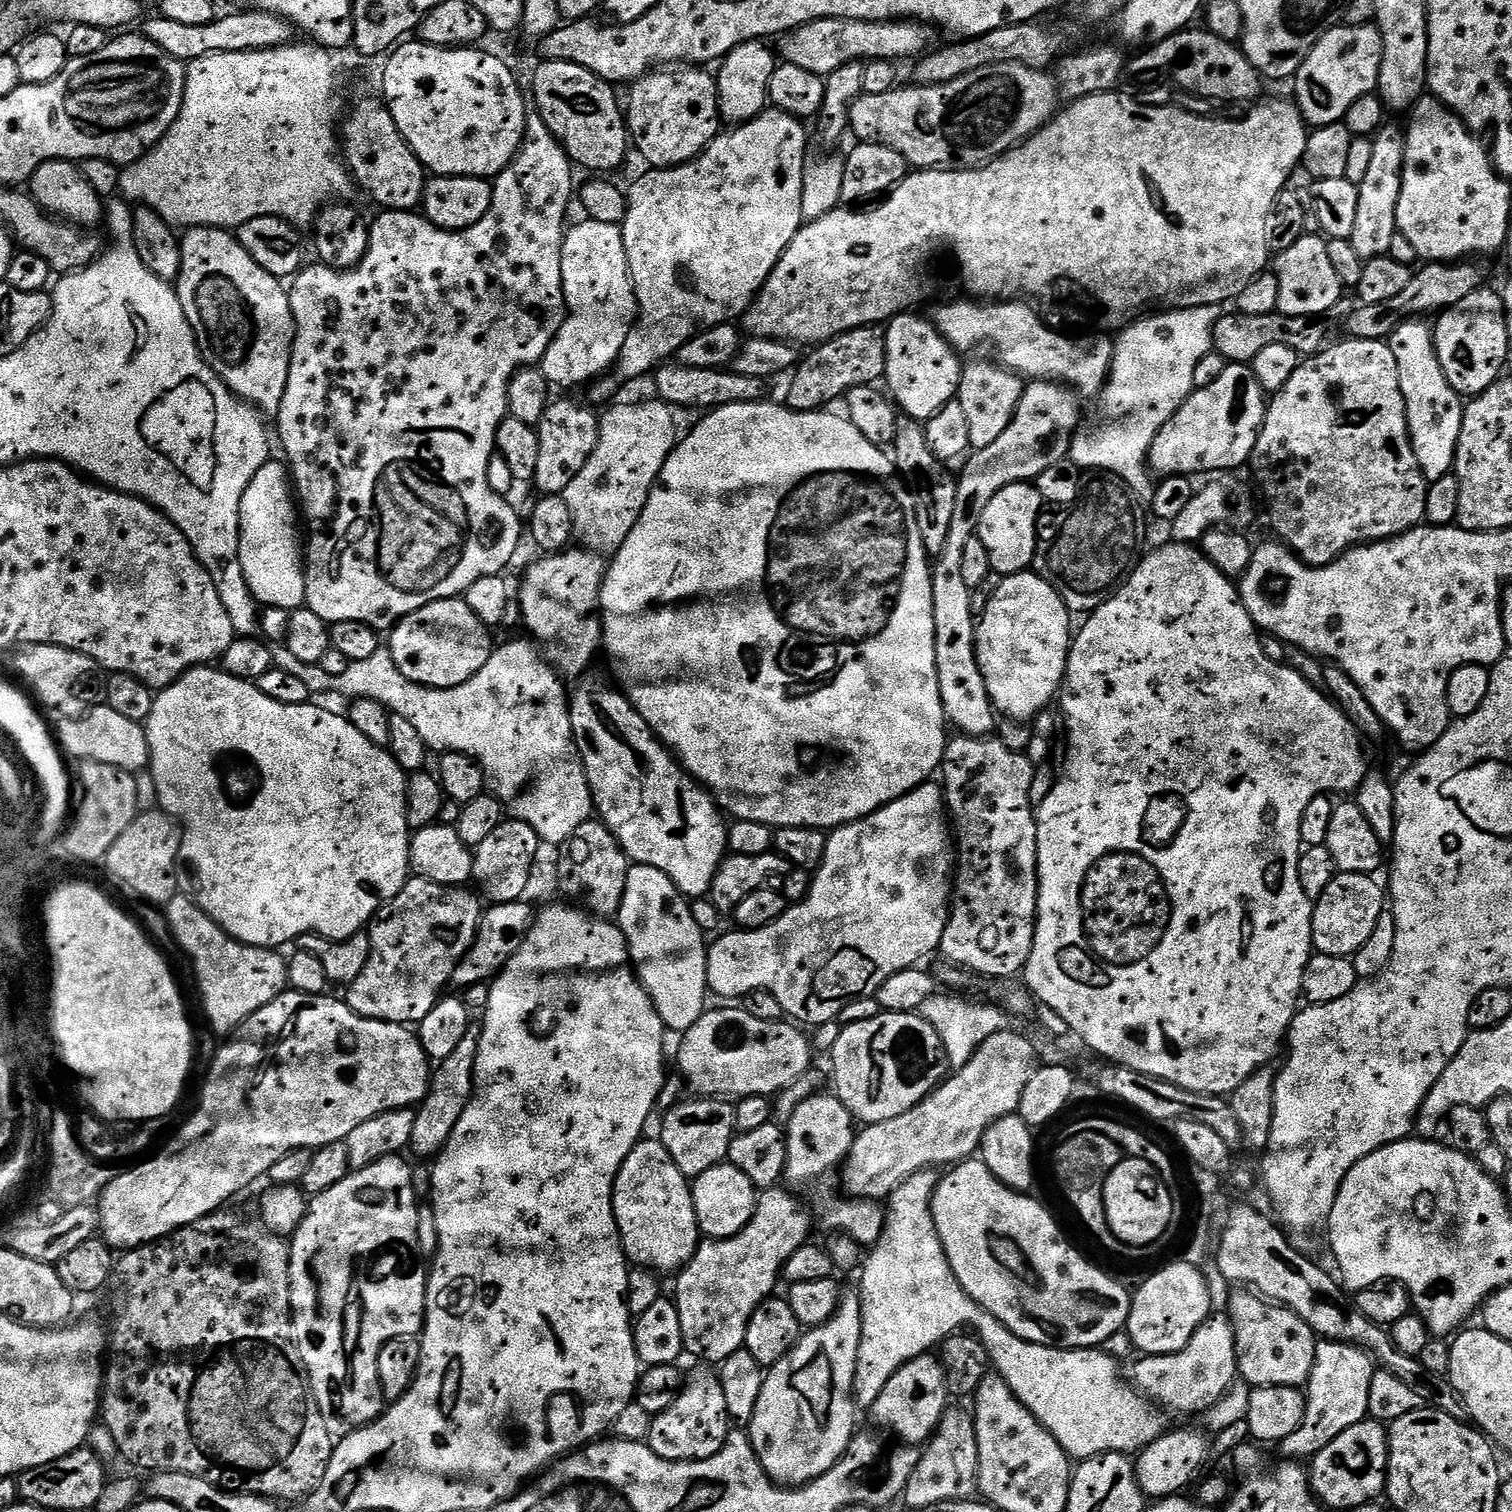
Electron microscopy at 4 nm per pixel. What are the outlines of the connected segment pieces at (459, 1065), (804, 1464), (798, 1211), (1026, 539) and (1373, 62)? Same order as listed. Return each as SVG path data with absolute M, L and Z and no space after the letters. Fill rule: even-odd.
M468 1027L460 1045L450 1053L450 1058L439 1061L435 1065L428 1092L415 1109L414 1134L410 1145L410 1152L414 1155L429 1156L429 1158L439 1156L454 1126L458 1126L458 1118L462 1118L462 1110L466 1110L466 1106L472 1100L472 1089L476 1086L474 1066L478 1058L479 1041L479 1027Z
M856 1290L845 1291L838 1310L829 1320L816 1328L807 1329L800 1341L773 1368L767 1369L762 1394L758 1394L758 1406L754 1406L754 1418L748 1421L746 1431L766 1474L777 1486L809 1484L826 1474L826 1470L833 1468L844 1457L844 1451L850 1446L853 1436L857 1435L858 1409L852 1387L861 1342L860 1293Z
M777 1186L774 1188L765 1188L759 1193L756 1209L750 1218L750 1222L738 1234L734 1234L725 1240L714 1240L711 1238L705 1239L697 1248L696 1253L692 1256L689 1264L684 1265L682 1271L675 1277L676 1280L676 1296L674 1295L674 1303L678 1310L678 1318L682 1321L682 1342L684 1343L684 1351L690 1357L697 1356L700 1360L709 1360L709 1365L718 1366L726 1358L730 1358L730 1354L734 1354L738 1349L744 1347L744 1339L746 1338L746 1326L750 1322L750 1318L754 1314L754 1310L758 1310L758 1306L762 1301L769 1299L773 1295L772 1292L776 1288L776 1283L781 1283L784 1264L796 1251L798 1251L803 1244L809 1243L812 1232L812 1224L814 1228L814 1216L807 1212L802 1205L796 1201L796 1196L784 1186Z
M1029 482L1011 484L1006 486L1006 490L998 490L998 494L990 498L986 510L982 510L976 535L979 536L982 546L986 546L986 554L990 554L992 571L997 572L1000 577L1027 572L1033 567L1038 556L1040 508L1044 507L1045 502L1038 494L1035 483Z
M1372 24L1331 28L1296 71L1294 103L1309 125L1324 128L1328 124L1339 124L1358 98L1377 91L1381 66L1382 34L1379 28Z

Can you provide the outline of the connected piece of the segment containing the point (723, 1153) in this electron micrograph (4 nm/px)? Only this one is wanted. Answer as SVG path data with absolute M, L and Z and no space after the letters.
M688 1098L685 1104L676 1102L667 1109L664 1121L660 1124L659 1140L670 1150L674 1166L682 1174L695 1178L706 1174L714 1166L725 1163L732 1145L732 1137L737 1135L734 1122L735 1107L724 1098Z

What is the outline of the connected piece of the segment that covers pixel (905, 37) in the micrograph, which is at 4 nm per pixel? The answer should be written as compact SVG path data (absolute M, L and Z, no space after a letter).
M819 20L810 22L779 41L783 63L793 64L802 70L810 70L819 76L828 77L838 66L874 60L901 62L907 56L920 58L929 51L929 29L915 22L890 24L856 23L853 20Z

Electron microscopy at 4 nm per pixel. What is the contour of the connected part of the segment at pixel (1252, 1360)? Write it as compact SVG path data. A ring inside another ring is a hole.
M1236 1290L1228 1300L1226 1315L1232 1321L1234 1346L1236 1347L1236 1370L1239 1379L1252 1388L1266 1386L1307 1385L1314 1370L1314 1358L1318 1337L1302 1322L1298 1314L1289 1308L1257 1296L1251 1290Z

